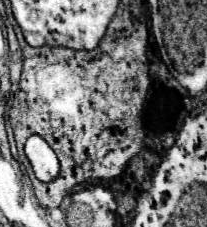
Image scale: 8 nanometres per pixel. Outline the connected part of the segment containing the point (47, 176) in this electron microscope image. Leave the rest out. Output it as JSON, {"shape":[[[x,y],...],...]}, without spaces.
{"shape":[[[29,136],[25,142],[25,154],[31,162],[35,176],[41,182],[51,182],[59,174],[59,160],[49,144],[41,136]]]}

